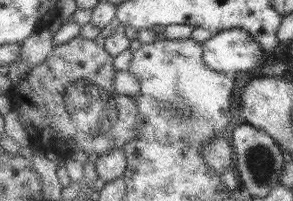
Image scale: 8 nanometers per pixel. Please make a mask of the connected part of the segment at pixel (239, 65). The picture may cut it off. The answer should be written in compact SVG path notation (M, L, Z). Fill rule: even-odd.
M244 29L213 32L203 47L206 65L228 75L234 75L236 71L250 71L258 63L269 59L260 43Z

